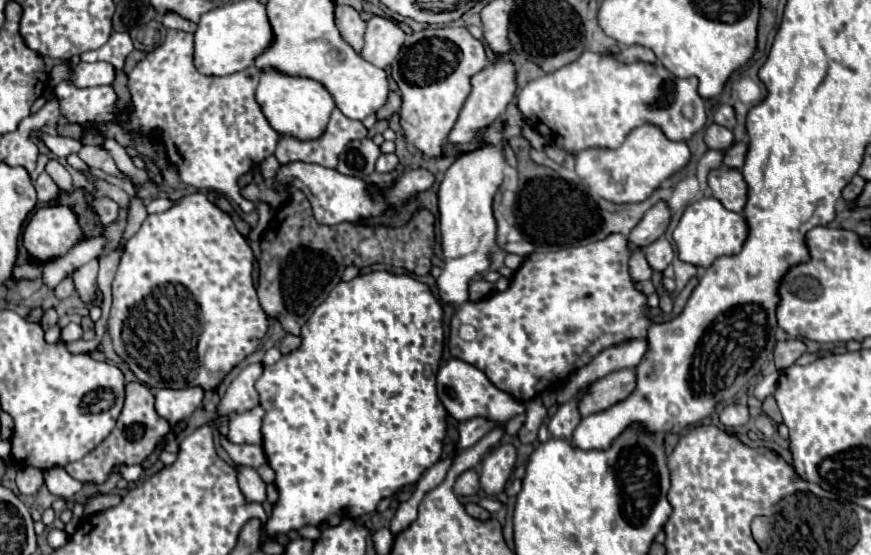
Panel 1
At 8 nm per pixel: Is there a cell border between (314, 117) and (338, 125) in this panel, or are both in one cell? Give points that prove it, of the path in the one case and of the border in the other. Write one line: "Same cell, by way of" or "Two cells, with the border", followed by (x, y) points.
Two cells, with the border (280, 136), (294, 136), (299, 138), (299, 140), (319, 138), (325, 131), (331, 114), (336, 107)

